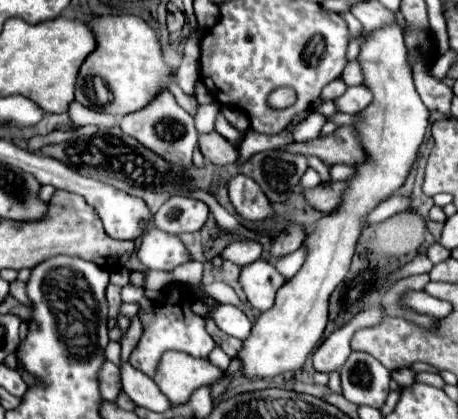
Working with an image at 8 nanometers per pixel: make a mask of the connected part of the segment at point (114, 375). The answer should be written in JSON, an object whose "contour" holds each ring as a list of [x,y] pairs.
{"contour":[[[105,362],[99,368],[99,390],[103,394],[103,400],[111,400],[115,402],[119,390],[121,390],[121,376],[119,376],[119,368],[113,362]]]}

